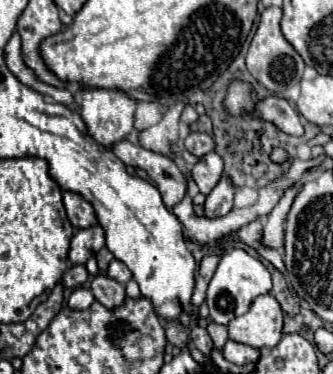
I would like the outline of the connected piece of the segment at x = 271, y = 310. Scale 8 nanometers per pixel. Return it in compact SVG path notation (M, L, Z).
M257 297L251 309L229 321L229 339L265 351L273 349L283 337L283 313L279 303L271 297Z

